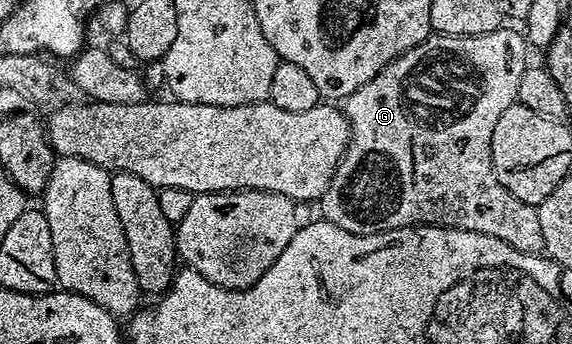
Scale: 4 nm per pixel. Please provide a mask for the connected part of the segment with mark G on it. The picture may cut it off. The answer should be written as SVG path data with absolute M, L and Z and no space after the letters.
M501 28L494 32L486 32L482 36L466 36L465 38L459 38L457 34L433 32L428 35L427 40L421 46L410 48L386 68L382 68L378 76L362 84L362 88L350 92L350 96L342 102L344 119L348 121L348 147L326 192L318 200L318 207L320 206L321 212L324 213L321 214L323 221L334 224L351 234L381 234L387 230L401 230L407 226L448 226L452 230L465 230L478 232L482 236L494 236L494 240L502 240L510 244L510 248L523 254L540 254L544 249L544 244L537 207L518 200L506 188L502 188L492 167L492 153L490 152L494 124L498 124L506 108L517 105L518 84L522 84L522 72L530 64L528 53L530 53L528 39L519 29Z

